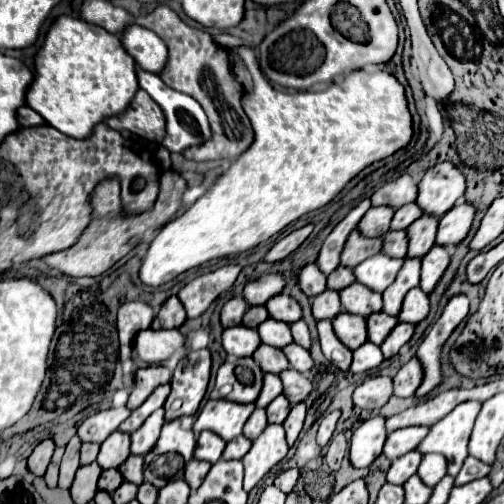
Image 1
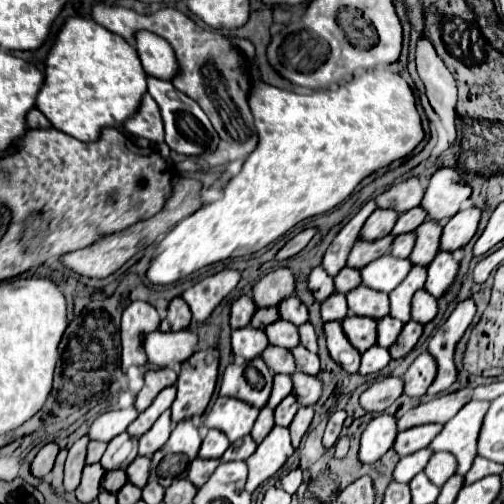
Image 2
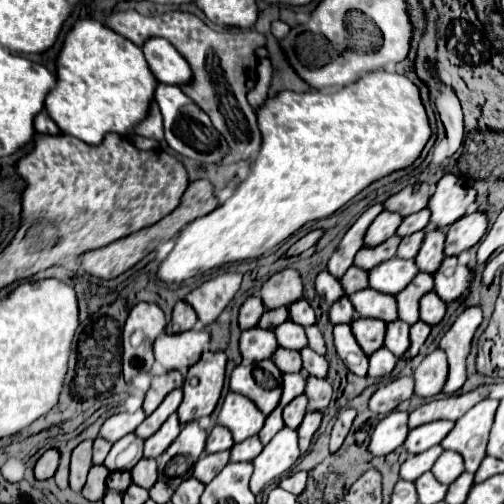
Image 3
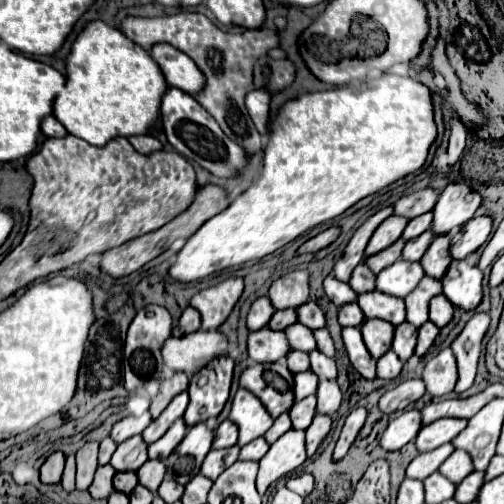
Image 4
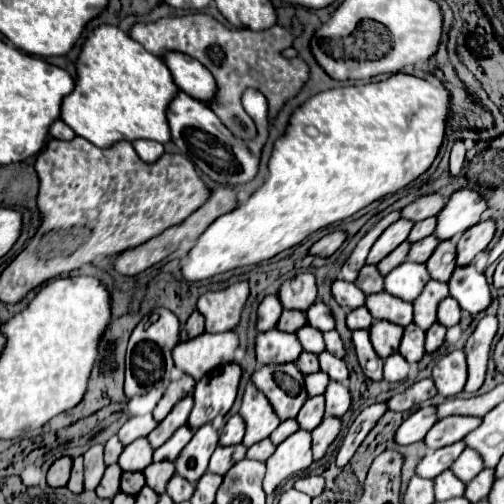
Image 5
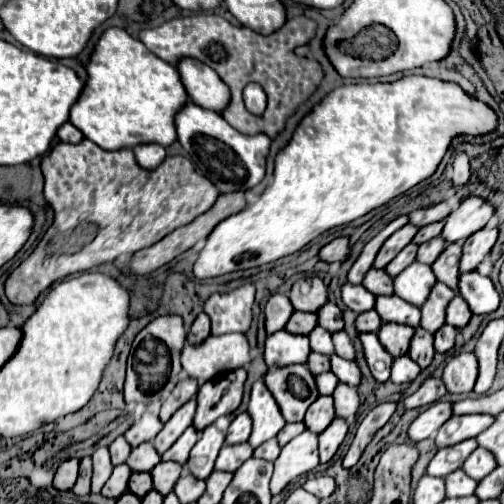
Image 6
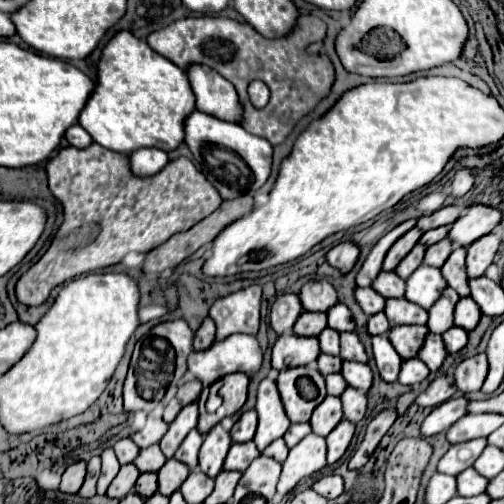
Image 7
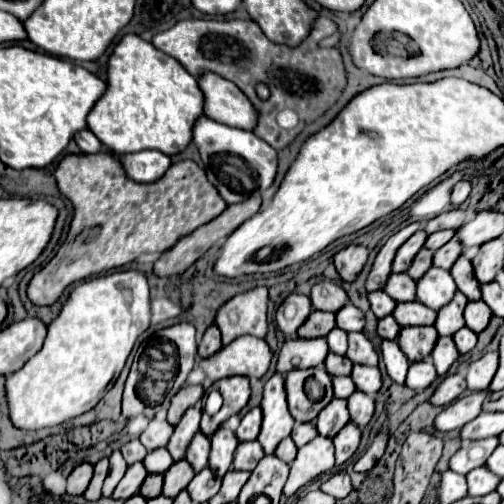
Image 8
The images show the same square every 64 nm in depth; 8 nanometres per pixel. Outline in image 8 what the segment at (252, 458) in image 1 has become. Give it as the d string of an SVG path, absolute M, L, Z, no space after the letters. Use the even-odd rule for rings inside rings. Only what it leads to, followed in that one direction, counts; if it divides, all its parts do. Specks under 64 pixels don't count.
M316 436L308 444L298 448L294 462L290 462L290 474L284 484L284 496L292 496L300 486L312 482L316 476L328 472L334 466L334 446L332 440Z

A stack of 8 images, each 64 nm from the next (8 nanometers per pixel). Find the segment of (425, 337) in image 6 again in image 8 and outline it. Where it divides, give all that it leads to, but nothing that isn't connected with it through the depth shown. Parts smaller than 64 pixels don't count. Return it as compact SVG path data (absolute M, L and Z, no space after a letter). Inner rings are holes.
M440 336L440 338L436 340L432 352L430 352L430 360L432 360L432 364L434 364L434 368L436 368L436 372L438 372L440 376L444 376L444 374L448 372L448 368L452 366L452 362L454 362L458 356L460 356L460 354L458 354L454 342L450 340L450 336Z

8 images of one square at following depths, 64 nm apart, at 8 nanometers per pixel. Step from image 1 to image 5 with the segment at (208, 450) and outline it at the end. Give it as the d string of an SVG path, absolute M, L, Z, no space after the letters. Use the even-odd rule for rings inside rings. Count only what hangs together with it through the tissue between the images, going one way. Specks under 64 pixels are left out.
M232 416L226 426L220 430L220 446L232 446L240 444L244 436L244 422L240 416Z

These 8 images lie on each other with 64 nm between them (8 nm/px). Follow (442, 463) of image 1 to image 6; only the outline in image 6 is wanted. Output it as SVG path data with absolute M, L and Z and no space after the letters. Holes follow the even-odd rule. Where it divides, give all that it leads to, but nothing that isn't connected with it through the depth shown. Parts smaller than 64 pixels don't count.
M476 448L472 452L472 456L468 456L468 460L464 460L464 464L460 466L460 470L468 472L468 476L472 476L474 480L484 478L488 472L492 472L496 468L496 460L494 456L484 450L484 448Z

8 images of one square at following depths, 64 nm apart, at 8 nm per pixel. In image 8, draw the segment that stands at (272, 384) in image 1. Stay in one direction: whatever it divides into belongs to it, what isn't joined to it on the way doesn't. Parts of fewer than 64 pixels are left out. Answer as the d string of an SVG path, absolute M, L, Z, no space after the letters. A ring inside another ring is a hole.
M332 376L332 388L336 398L348 398L356 390L354 382L348 376Z

